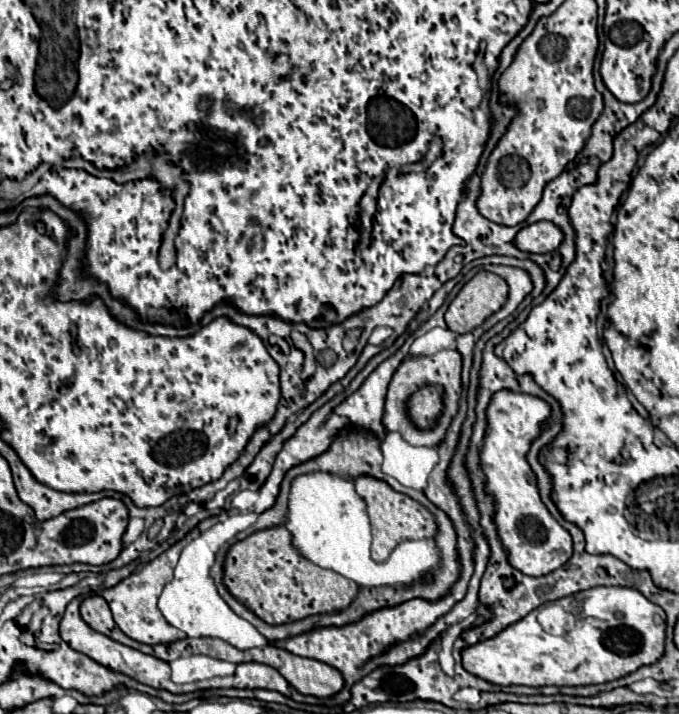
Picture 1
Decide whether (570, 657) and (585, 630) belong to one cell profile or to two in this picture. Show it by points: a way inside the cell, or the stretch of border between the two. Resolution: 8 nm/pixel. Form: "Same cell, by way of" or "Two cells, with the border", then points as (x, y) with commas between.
Same cell, by way of (579, 646)

